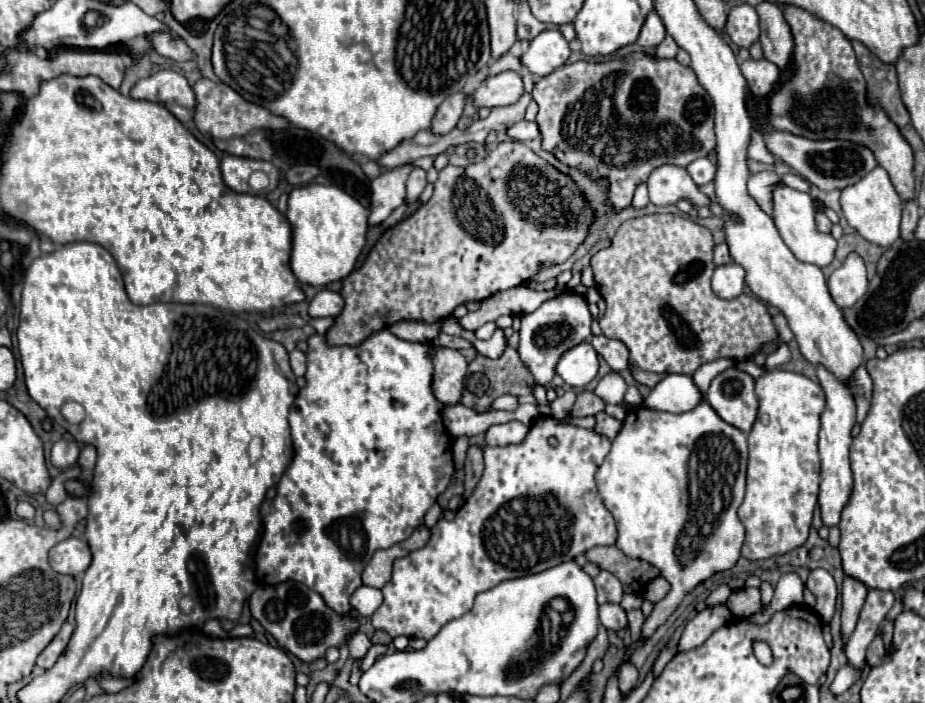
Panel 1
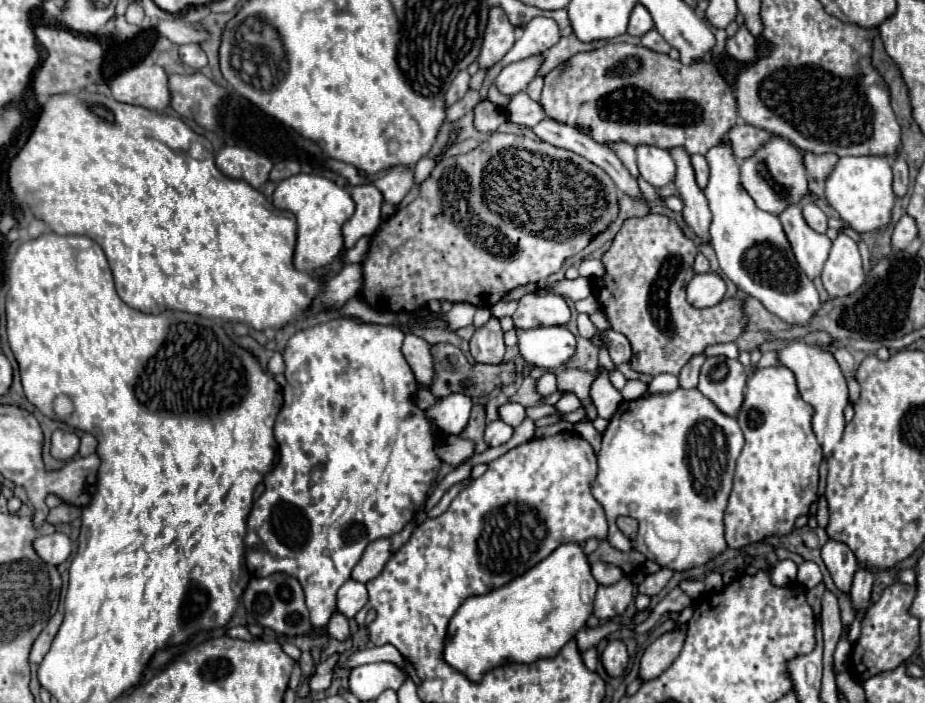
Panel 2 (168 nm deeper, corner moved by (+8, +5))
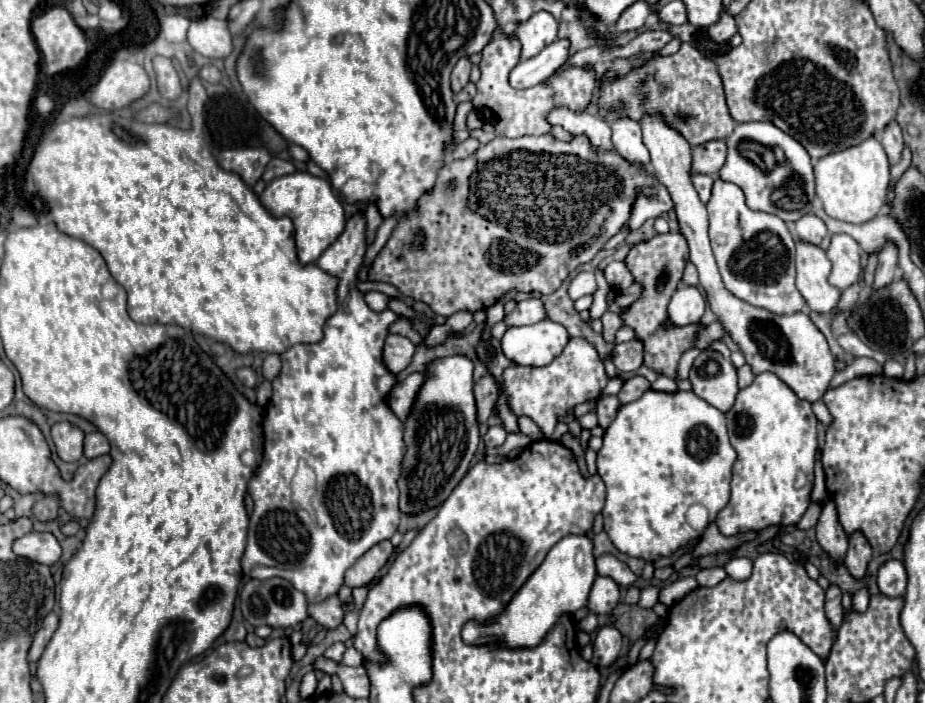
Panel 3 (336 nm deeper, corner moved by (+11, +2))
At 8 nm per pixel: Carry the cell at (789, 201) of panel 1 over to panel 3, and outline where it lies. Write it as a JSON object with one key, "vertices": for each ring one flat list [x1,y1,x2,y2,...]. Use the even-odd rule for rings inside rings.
{"vertices":[[796,238,796,286,810,310,832,312,840,298,840,290,828,284,830,260,826,252,810,242]]}

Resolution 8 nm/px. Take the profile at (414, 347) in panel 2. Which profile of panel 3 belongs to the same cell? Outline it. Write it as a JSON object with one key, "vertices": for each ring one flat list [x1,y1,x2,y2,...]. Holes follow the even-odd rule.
{"vertices":[[390,334,386,338,386,346,384,346,384,364,388,366,390,372,400,374,406,366,410,366,412,356,414,356,414,344,398,334]]}

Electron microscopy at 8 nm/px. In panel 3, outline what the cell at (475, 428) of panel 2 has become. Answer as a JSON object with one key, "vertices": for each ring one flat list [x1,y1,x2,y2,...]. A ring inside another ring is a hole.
{"vertices":[[492,374,482,376,474,384,474,398,476,398,476,408,478,408,478,424,484,424,490,418,498,400,498,388]]}

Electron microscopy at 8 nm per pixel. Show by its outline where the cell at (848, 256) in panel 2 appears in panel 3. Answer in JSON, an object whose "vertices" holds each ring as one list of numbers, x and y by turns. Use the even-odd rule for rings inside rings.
{"vertices":[[834,234,826,254,832,262,832,272,828,278,830,284,834,284,838,290,846,290,860,280,860,244,852,236]]}

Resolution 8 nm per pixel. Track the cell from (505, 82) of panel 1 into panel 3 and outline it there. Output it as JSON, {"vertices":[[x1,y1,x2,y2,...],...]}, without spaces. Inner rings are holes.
{"vertices":[[556,40,540,54,528,58,526,62,518,62,510,72,510,86,524,90,544,82,568,60,568,46,568,40]]}

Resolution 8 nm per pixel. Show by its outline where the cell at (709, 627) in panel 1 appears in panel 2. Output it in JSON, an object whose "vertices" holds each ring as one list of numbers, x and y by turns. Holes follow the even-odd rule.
{"vertices":[[681,627,679,631,669,631,657,641,653,641,641,657,639,677,643,681,651,681,659,677,675,661,677,653,681,651,683,639,685,639,685,627]]}

